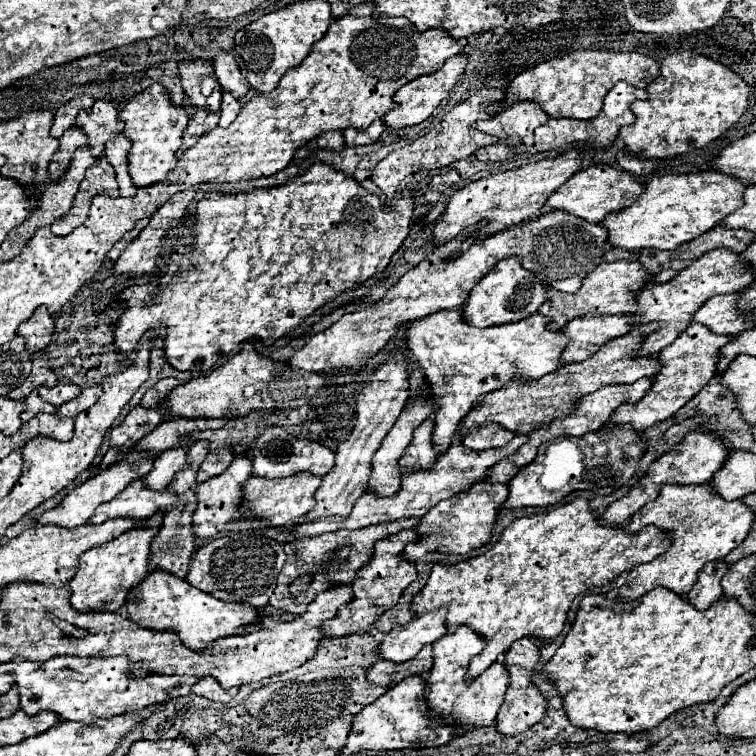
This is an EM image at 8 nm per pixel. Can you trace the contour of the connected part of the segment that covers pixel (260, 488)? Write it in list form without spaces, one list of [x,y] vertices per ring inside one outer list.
[[[298,472],[298,474],[286,476],[286,478],[274,478],[274,480],[252,476],[246,482],[242,508],[250,510],[254,514],[260,514],[264,520],[268,520],[274,526],[296,522],[314,508],[314,492],[320,488],[322,478],[324,476],[316,476],[312,472]]]

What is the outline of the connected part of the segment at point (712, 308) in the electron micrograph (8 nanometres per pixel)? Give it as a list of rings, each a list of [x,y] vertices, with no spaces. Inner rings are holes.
[[[736,292],[734,294],[712,296],[710,300],[706,300],[706,304],[702,304],[694,312],[692,322],[704,324],[714,334],[736,336],[738,332],[750,328],[750,324],[742,320],[744,312],[738,312],[738,308],[734,308],[734,300],[738,300]]]

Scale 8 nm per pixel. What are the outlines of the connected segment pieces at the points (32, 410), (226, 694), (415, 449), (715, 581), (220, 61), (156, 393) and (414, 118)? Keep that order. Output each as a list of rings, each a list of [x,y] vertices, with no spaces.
[[[32,392],[28,398],[26,398],[26,410],[20,414],[20,418],[22,418],[22,422],[26,422],[26,420],[30,420],[32,416],[36,416],[36,414],[40,414],[40,412],[56,412],[56,408],[52,406],[52,404],[48,404],[48,402],[44,402],[36,392]]]
[[[204,676],[204,678],[200,678],[200,680],[194,684],[192,692],[198,694],[198,696],[204,696],[204,698],[208,698],[208,700],[228,704],[228,702],[238,694],[238,688],[234,686],[234,688],[228,688],[228,690],[226,690],[226,688],[222,688],[222,686],[218,684],[216,678]]]
[[[434,416],[426,418],[412,436],[412,442],[408,444],[408,448],[404,450],[400,462],[402,466],[406,466],[406,470],[410,468],[430,468],[430,464],[434,464],[434,450],[432,450],[432,432],[434,432]]]
[[[720,560],[706,563],[702,572],[698,574],[698,582],[692,586],[692,590],[686,594],[686,598],[698,610],[706,610],[714,600],[722,598],[720,580],[728,572],[728,568],[730,566],[726,562],[720,562]]]
[[[220,50],[220,52],[214,56],[212,64],[214,64],[214,72],[216,72],[216,76],[218,76],[218,82],[220,82],[220,86],[222,86],[224,90],[230,90],[236,98],[242,98],[242,96],[248,92],[250,84],[248,84],[248,80],[242,76],[242,72],[240,72],[240,68],[238,68],[232,52]]]
[[[162,378],[162,380],[158,380],[152,388],[146,390],[146,394],[144,394],[140,406],[144,406],[144,408],[154,408],[154,406],[158,406],[158,404],[164,400],[164,396],[166,396],[170,390],[174,390],[176,386],[180,386],[180,384],[182,384],[182,382],[176,380],[176,378]]]
[[[458,54],[458,56],[450,58],[450,60],[446,60],[440,70],[436,70],[436,72],[432,72],[432,74],[422,74],[422,76],[414,78],[410,84],[404,84],[404,86],[394,94],[394,100],[398,102],[398,108],[396,108],[396,110],[390,110],[390,112],[382,118],[382,120],[386,122],[386,126],[398,130],[398,128],[406,128],[406,126],[414,126],[414,124],[424,122],[424,120],[434,112],[434,108],[448,96],[448,92],[456,86],[458,78],[462,76],[462,72],[464,72],[464,68],[466,68],[466,64],[468,64],[468,58],[470,58],[468,54]]]

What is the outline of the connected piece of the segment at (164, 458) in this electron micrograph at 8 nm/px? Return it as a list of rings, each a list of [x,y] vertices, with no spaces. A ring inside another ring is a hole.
[[[178,446],[178,448],[170,448],[166,452],[162,452],[162,456],[158,456],[154,460],[152,470],[146,476],[146,484],[150,484],[150,488],[154,490],[162,490],[168,488],[172,478],[182,470],[182,466],[186,464],[186,448]]]

